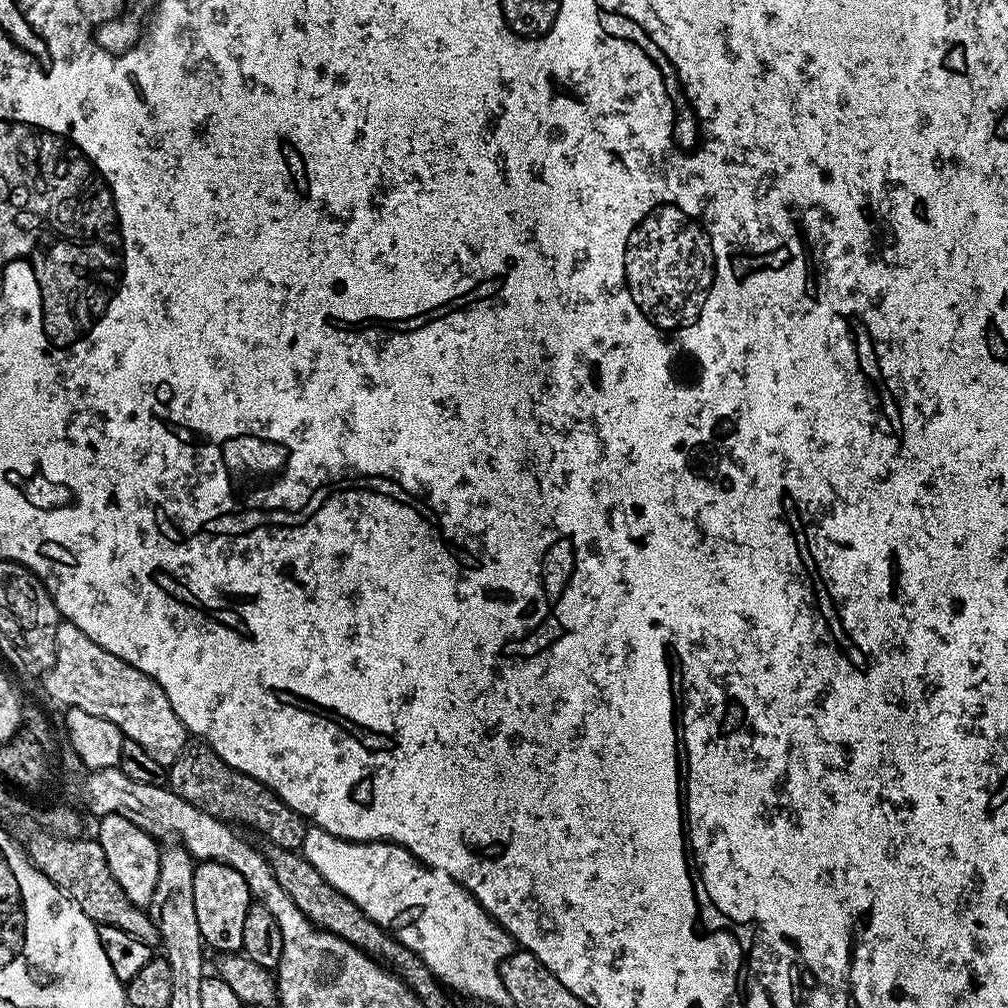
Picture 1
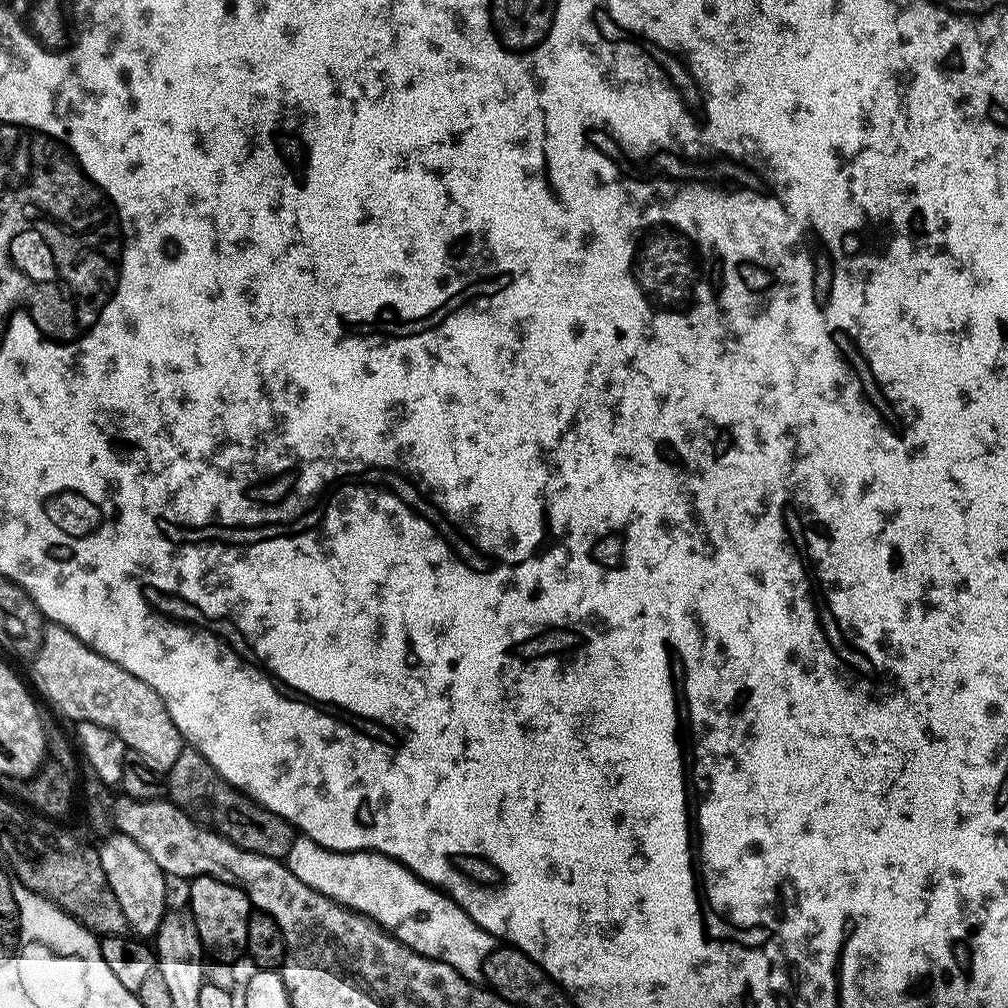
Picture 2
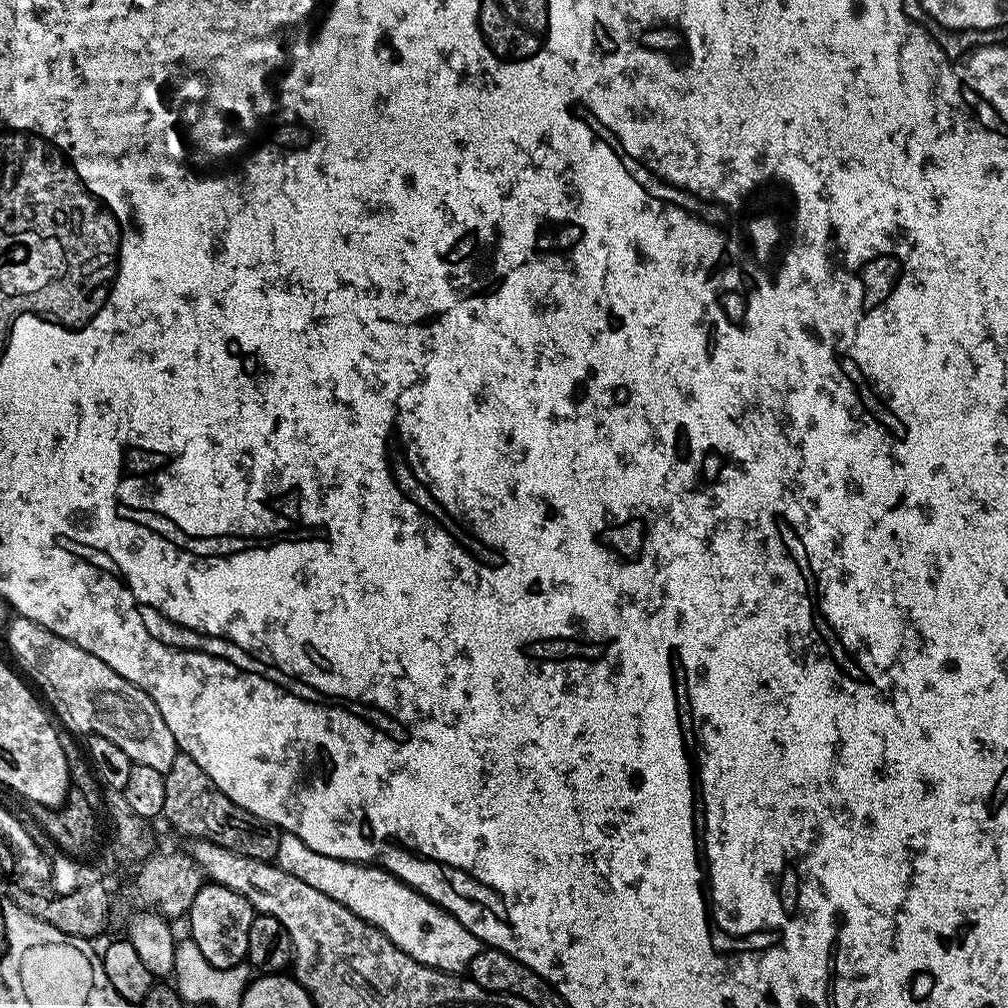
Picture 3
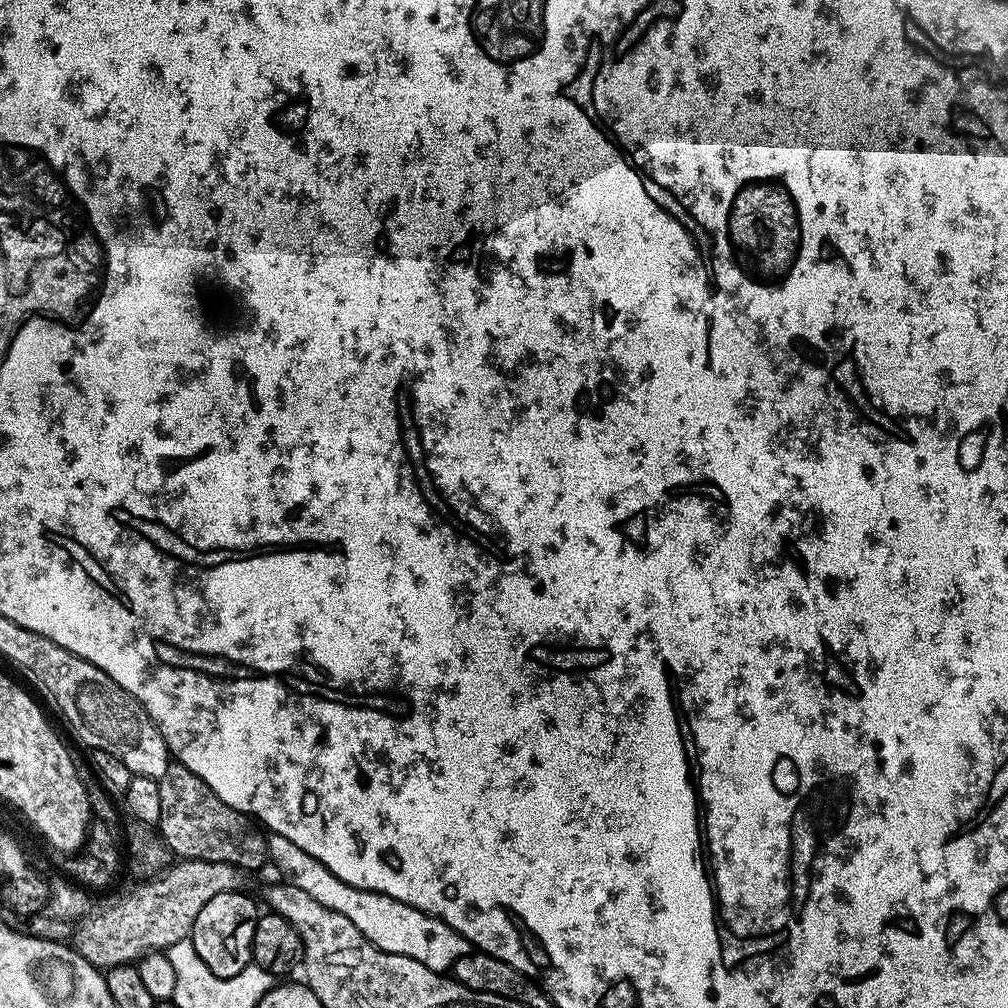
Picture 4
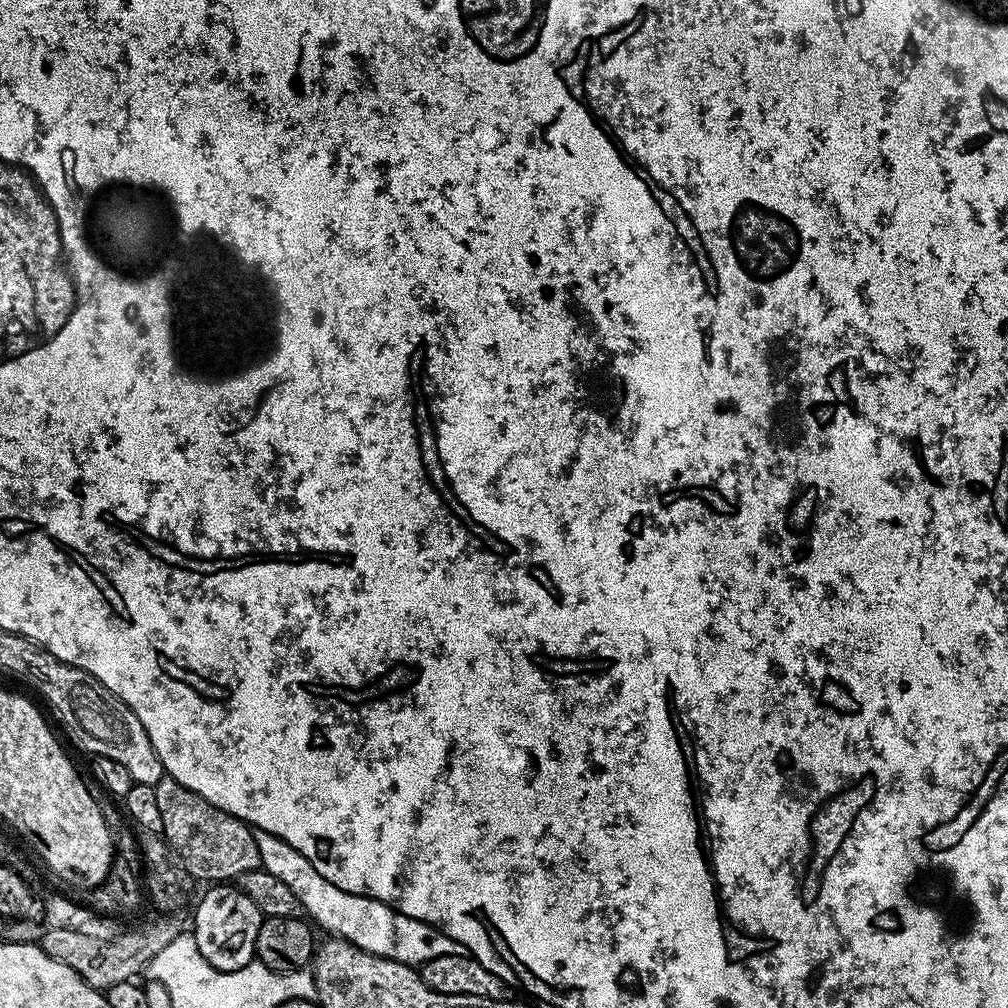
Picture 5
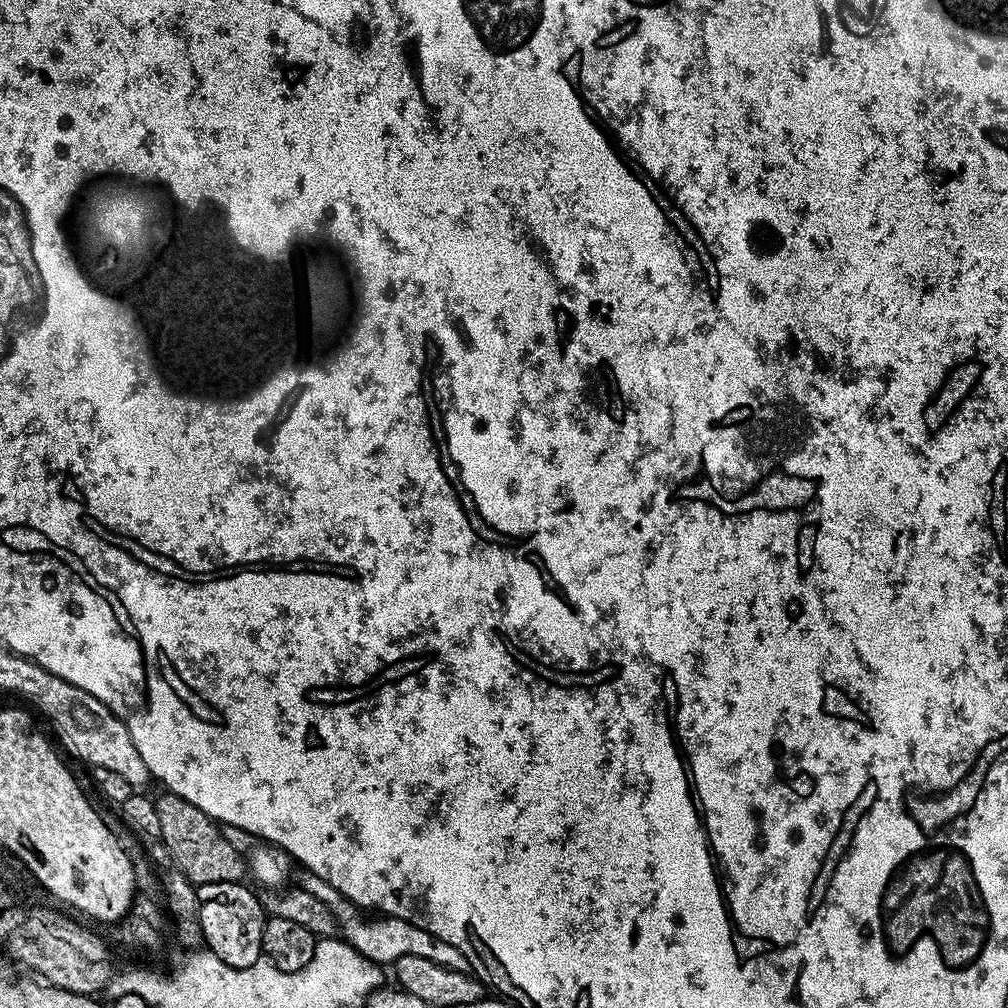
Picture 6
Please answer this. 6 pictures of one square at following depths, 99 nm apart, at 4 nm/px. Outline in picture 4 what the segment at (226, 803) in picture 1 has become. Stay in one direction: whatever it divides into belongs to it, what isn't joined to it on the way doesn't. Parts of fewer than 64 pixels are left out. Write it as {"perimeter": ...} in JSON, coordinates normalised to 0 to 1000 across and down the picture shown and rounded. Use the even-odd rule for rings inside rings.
{"perimeter":[[[168,756],[159,773],[161,812],[157,818],[159,830],[169,839],[172,850],[181,853],[224,855],[233,861],[249,863],[267,856],[266,829],[263,822],[243,806],[224,800],[196,768],[185,760]]]}

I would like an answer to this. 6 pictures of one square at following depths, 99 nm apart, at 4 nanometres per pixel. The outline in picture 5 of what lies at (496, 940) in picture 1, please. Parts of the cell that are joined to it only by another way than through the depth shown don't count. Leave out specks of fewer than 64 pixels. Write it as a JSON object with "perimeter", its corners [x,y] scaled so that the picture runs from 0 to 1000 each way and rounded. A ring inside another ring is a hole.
{"perimeter":[[[255,821],[252,824],[252,835],[256,835],[258,860],[263,861],[272,871],[280,876],[296,891],[299,902],[311,918],[319,920],[325,927],[332,927],[336,932],[345,933],[351,938],[363,942],[372,948],[394,952],[400,956],[416,958],[431,950],[457,943],[456,937],[431,919],[415,911],[403,911],[403,907],[394,905],[387,897],[380,897],[366,889],[356,889],[335,883],[331,875],[323,875],[312,859],[292,839],[280,831]]]}

